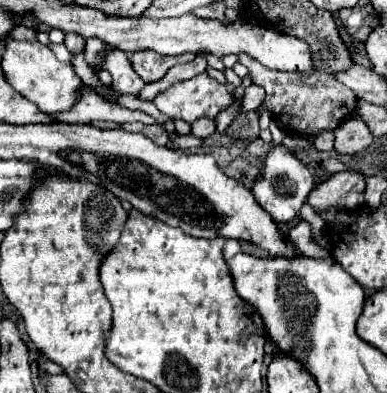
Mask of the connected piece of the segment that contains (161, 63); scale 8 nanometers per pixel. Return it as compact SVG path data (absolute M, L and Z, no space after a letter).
M139 51L131 55L131 63L135 73L145 81L159 81L169 67L177 65L177 63L189 63L193 59L191 53L183 53L179 57L163 57L159 53L151 53L151 51Z

